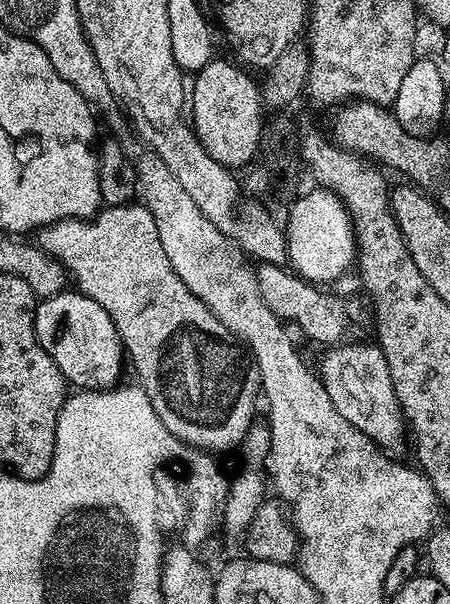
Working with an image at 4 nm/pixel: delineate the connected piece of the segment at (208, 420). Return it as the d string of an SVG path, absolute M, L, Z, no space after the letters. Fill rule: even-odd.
M143 202L104 206L95 216L86 220L59 220L53 224L47 224L45 228L41 228L35 233L34 240L46 255L61 262L64 271L73 281L76 279L75 287L79 292L84 296L94 298L94 302L98 302L98 306L102 306L102 310L106 310L106 314L110 314L120 335L120 343L123 344L127 359L130 361L130 368L140 375L138 383L146 390L146 398L150 398L150 406L154 406L162 426L166 426L166 430L170 430L170 434L174 434L180 441L186 442L189 449L192 450L203 448L205 452L221 454L220 452L226 452L232 447L235 449L244 439L254 419L252 411L256 408L256 396L258 400L258 393L261 391L260 371L256 368L256 361L250 355L247 347L232 335L232 331L201 300L194 298L194 294L190 294L190 290L186 290L186 286L178 278L178 274L174 274L174 266L170 266L170 258L166 258L166 250L162 250L162 242L158 238L158 226L154 226L154 214L150 214L148 207Z

